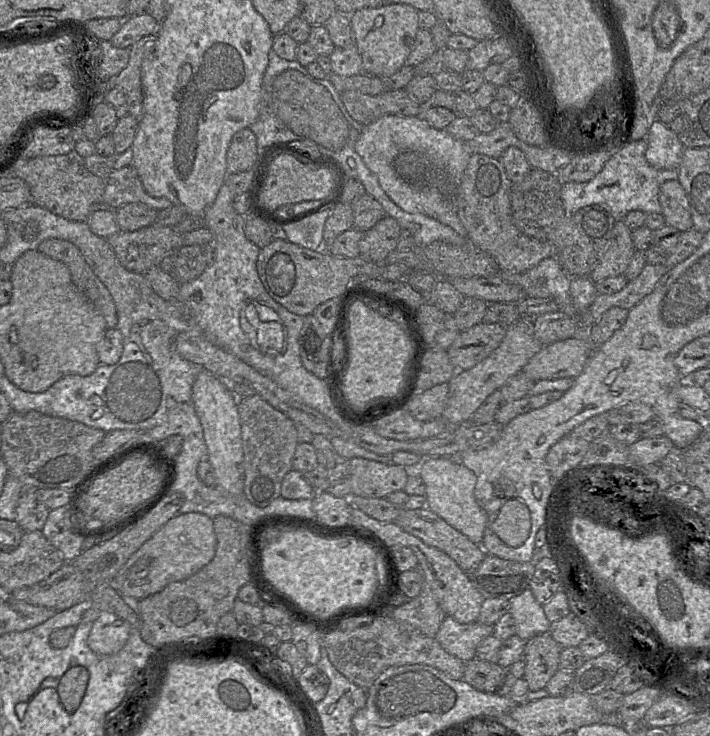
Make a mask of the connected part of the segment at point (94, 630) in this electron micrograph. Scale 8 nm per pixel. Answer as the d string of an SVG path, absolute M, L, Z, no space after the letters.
M100 611L93 622L87 644L99 656L109 656L118 653L126 644L131 631L131 625L107 611Z

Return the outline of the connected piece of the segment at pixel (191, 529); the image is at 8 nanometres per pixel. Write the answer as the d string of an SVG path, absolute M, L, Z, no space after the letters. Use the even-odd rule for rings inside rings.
M196 512L185 514L178 513L129 557L110 583L112 583L114 588L125 597L142 600L152 594L162 591L172 582L185 580L197 573L213 559L215 551L216 536L213 527L213 519L207 515Z

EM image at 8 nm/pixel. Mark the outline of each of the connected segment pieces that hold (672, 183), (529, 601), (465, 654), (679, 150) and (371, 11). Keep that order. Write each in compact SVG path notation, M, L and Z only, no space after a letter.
M669 180L661 185L659 202L665 224L675 227L680 232L693 228L690 206L678 180Z
M529 586L509 600L509 613L515 621L515 635L524 641L549 631L550 622Z
M446 616L435 639L446 652L468 662L475 657L479 643L493 634L493 626L478 621L462 624L451 616Z
M656 119L646 136L645 159L657 169L678 169L684 151L674 132Z
M385 3L377 8L363 8L349 15L354 42L363 63L363 72L388 78L407 64L419 30L419 11L403 3Z

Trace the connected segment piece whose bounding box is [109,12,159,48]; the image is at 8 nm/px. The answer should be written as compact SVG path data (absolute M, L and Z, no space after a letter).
M147 12L123 20L120 29L109 40L114 47L129 48L144 36L157 33L159 23Z

